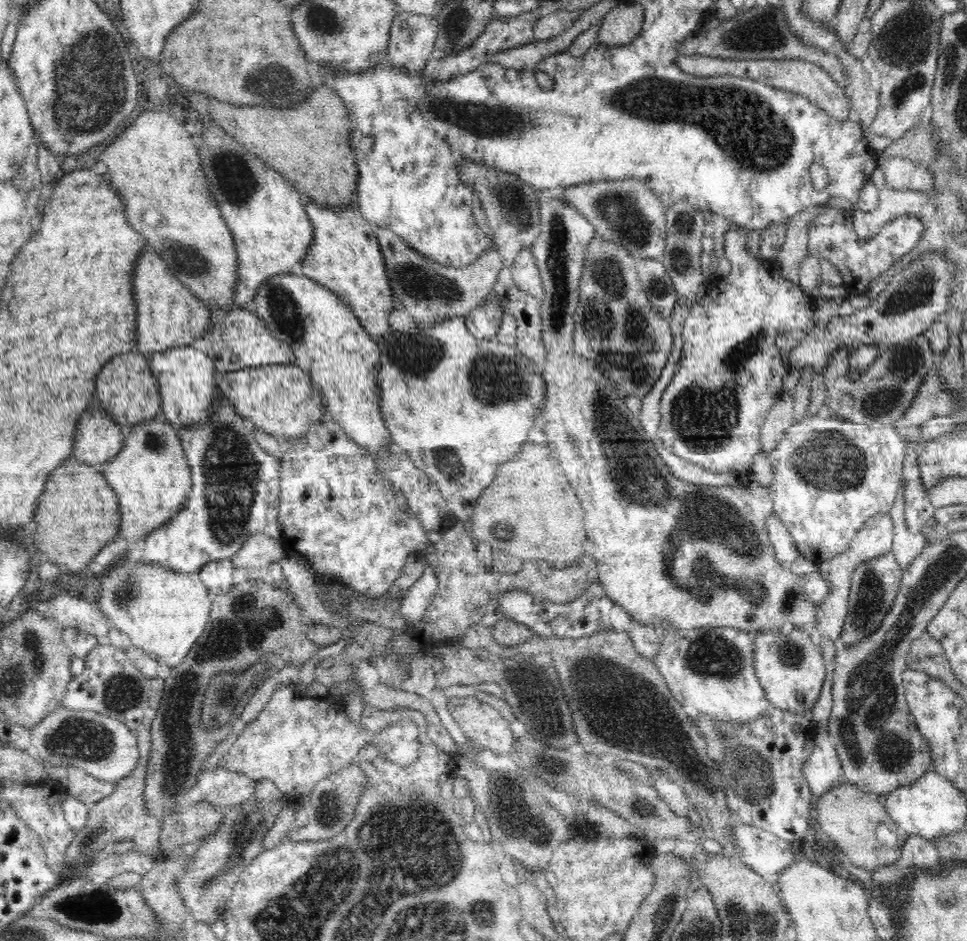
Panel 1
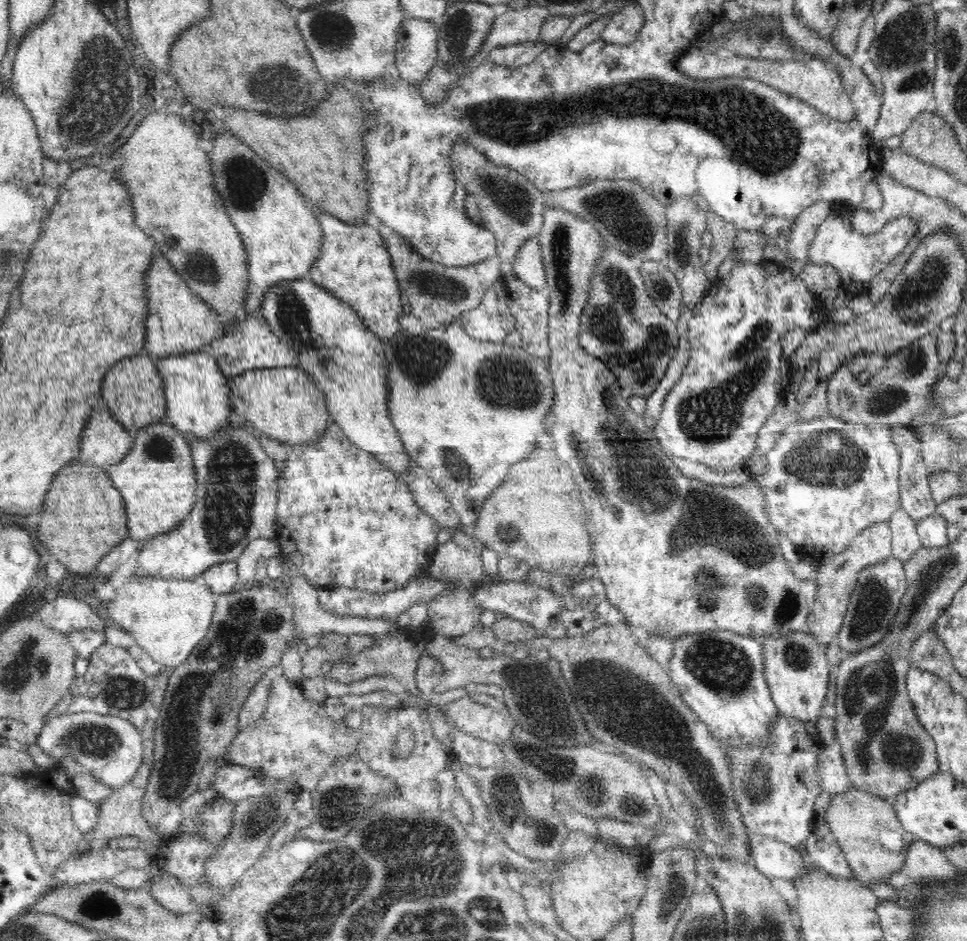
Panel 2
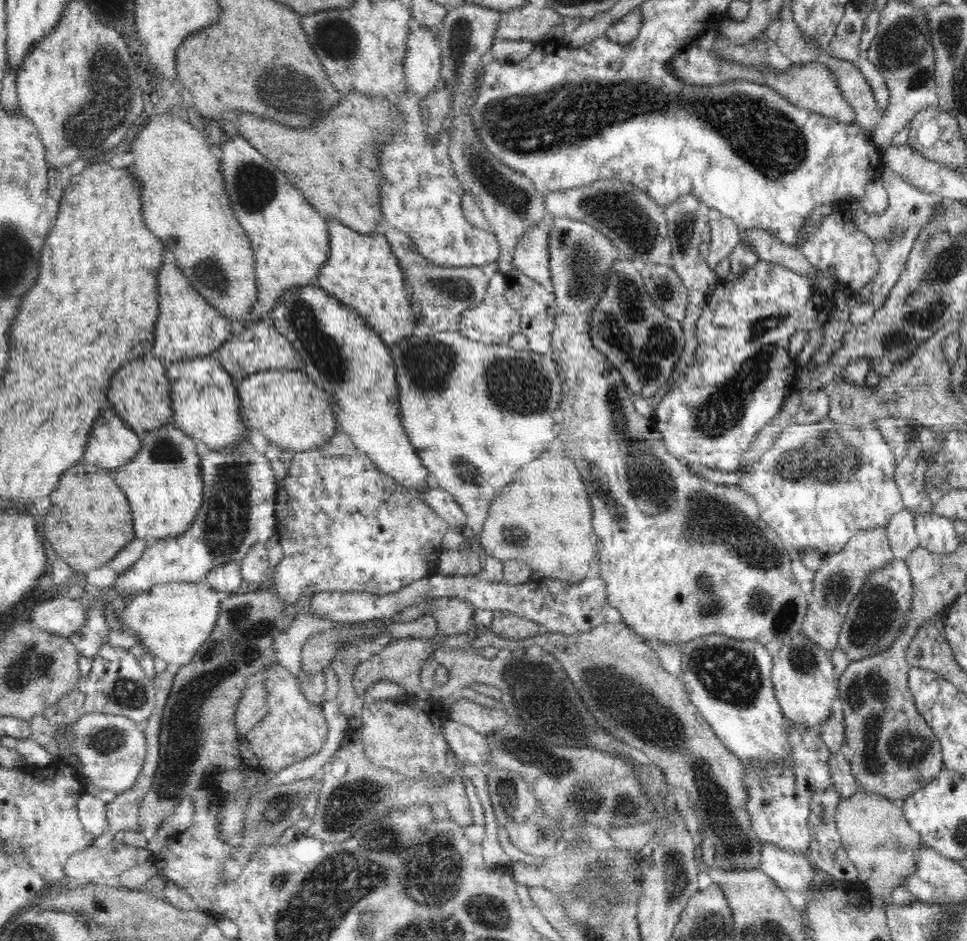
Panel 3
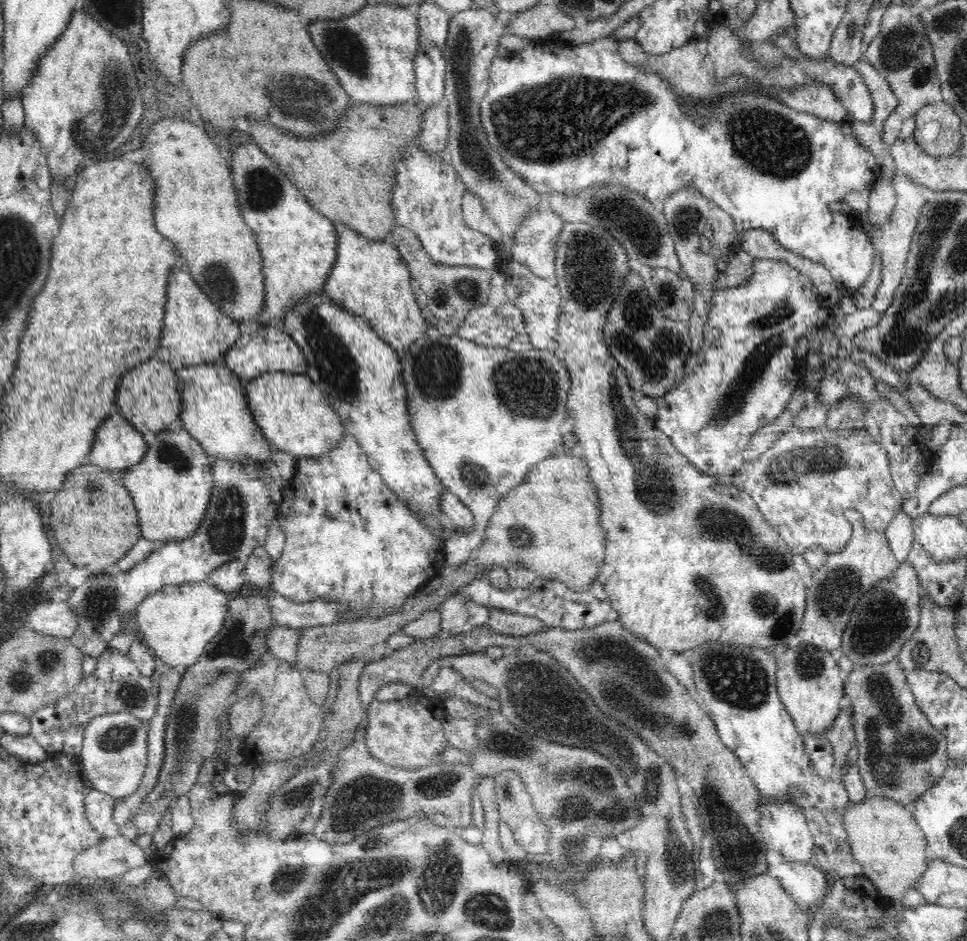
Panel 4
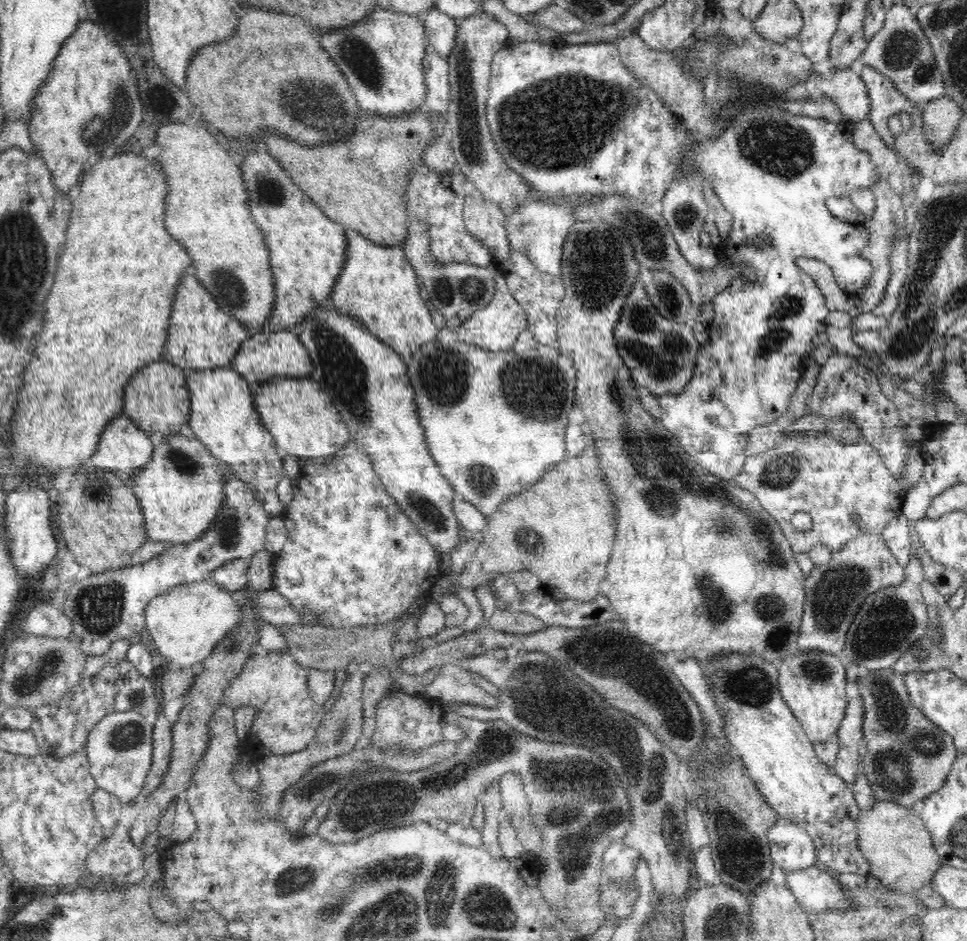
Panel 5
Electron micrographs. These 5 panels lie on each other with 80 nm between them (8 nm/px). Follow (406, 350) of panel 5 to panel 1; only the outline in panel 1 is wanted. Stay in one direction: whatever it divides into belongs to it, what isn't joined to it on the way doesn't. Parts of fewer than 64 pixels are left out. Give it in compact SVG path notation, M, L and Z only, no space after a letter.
M305 201L305 211L312 222L314 242L302 261L303 275L329 288L348 304L364 330L373 338L392 331L388 319L397 301L392 296L382 257L380 243L372 231L372 224L360 214L356 205L345 209L330 209L314 201Z

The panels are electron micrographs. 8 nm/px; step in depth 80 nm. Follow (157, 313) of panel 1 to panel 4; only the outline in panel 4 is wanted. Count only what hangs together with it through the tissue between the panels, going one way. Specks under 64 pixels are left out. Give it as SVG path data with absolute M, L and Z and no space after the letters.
M172 268L166 293L161 341L154 356L174 369L223 360L225 352L239 339L239 321L222 313L211 298L197 285L188 271Z

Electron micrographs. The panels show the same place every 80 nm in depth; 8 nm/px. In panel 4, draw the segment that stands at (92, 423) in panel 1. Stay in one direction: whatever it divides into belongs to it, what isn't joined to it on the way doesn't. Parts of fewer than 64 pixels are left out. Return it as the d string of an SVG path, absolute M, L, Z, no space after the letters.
M114 408L100 423L99 428L96 429L92 448L90 454L87 456L87 464L96 465L106 471L119 473L126 470L129 466L142 461L147 450L148 445L146 444L143 433L136 430L131 423L120 414L120 411Z

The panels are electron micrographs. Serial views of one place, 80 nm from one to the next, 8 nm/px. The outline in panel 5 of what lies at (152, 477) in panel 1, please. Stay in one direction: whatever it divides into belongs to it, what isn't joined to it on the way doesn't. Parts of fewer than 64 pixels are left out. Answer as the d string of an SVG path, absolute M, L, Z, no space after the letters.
M154 433L148 435L154 445L151 461L141 466L125 483L139 498L147 538L167 544L186 544L212 527L219 513L224 500L221 480L225 465L194 436L176 434L157 438Z

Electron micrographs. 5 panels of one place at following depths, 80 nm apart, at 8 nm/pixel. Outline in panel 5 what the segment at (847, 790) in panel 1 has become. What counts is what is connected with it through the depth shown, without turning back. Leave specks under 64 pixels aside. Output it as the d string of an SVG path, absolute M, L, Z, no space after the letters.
M876 801L871 807L861 809L855 829L857 832L857 846L859 846L862 857L870 865L869 872L888 890L893 890L893 892L908 897L912 890L917 891L918 888L928 886L938 868L942 868L943 864L940 863L940 857L936 855L931 834L912 808L906 808L892 801Z

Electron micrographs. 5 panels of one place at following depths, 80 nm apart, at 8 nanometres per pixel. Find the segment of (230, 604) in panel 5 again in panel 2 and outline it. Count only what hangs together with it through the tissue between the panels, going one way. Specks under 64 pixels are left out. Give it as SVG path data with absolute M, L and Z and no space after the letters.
M130 575L123 585L115 590L115 598L109 603L98 605L104 615L114 619L121 629L131 634L136 645L141 646L160 666L175 668L180 666L196 648L210 628L215 607L216 594L206 584L203 575L192 580L162 578L162 577L136 577Z

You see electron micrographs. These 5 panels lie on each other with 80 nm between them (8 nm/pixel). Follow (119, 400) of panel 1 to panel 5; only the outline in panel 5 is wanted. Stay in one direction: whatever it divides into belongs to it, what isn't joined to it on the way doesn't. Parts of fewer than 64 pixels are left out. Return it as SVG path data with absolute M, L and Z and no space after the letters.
M164 360L154 361L137 371L126 384L121 413L145 433L154 433L157 438L179 434L180 427L188 422L190 410L189 391L186 387L187 374Z

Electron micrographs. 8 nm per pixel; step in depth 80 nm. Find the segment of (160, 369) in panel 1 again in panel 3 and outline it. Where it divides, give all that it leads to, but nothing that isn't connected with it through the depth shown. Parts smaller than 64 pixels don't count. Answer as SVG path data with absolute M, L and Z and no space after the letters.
M214 356L171 362L165 367L170 381L173 426L198 442L201 448L219 451L246 439L237 385Z

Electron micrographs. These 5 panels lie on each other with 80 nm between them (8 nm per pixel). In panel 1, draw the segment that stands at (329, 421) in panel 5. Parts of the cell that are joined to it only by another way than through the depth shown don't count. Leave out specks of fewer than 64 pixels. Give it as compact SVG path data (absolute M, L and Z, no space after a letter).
M295 364L260 365L248 367L230 374L218 374L218 391L245 418L254 429L260 429L272 436L280 434L288 443L304 436L312 423L317 423L327 417L321 394L316 390L308 374Z

